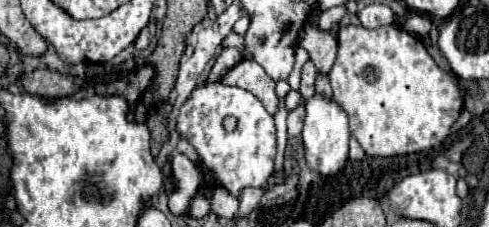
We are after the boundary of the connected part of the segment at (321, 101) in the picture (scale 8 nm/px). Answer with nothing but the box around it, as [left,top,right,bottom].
[303,92,349,176]

